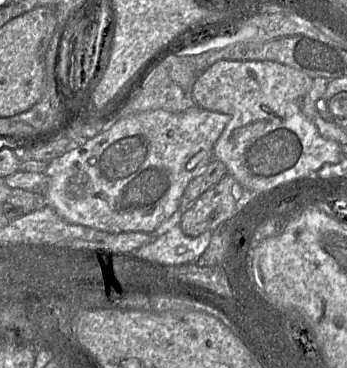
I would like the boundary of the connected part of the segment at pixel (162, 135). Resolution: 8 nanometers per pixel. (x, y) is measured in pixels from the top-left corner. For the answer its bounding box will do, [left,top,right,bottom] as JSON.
[45,106,230,233]

